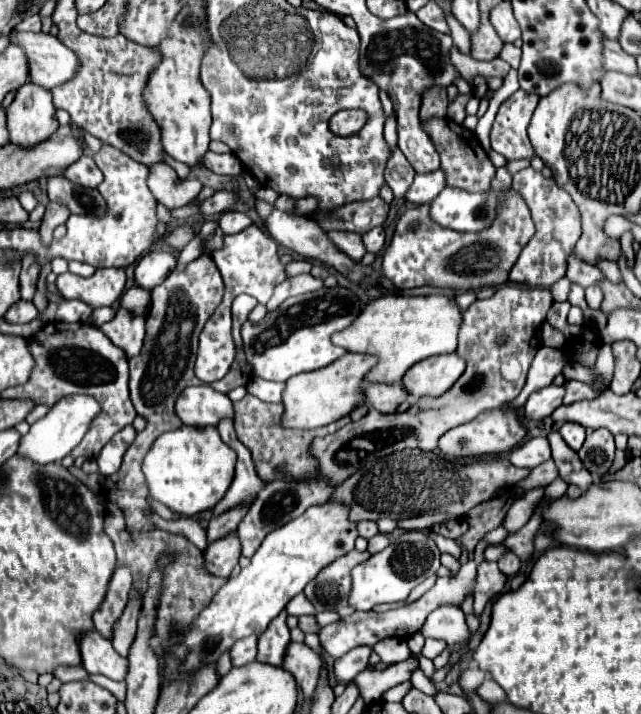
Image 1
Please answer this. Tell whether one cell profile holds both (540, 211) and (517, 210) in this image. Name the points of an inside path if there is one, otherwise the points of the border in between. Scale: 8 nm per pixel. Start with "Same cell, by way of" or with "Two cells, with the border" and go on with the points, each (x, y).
Two cells, with the border (513, 265), (519, 258), (523, 247), (532, 239), (536, 229), (525, 200), (518, 191), (515, 191), (515, 188), (512, 188)

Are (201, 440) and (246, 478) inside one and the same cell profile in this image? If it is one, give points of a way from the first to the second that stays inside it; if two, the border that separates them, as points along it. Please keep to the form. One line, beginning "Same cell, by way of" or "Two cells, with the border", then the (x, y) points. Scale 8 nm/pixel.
Two cells, with the border (213, 510), (216, 504), (227, 494), (228, 488), (231, 486), (235, 476), (236, 467), (236, 453), (226, 443), (223, 443), (216, 426)

